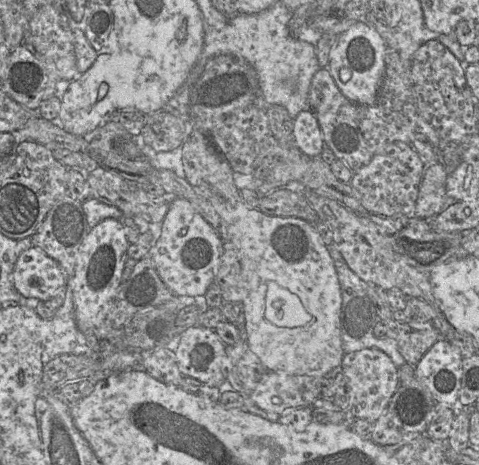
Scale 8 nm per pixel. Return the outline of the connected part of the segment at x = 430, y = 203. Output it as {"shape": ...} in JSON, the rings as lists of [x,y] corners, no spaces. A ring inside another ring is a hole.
{"shape":[[[441,163],[427,165],[416,200],[415,216],[431,220],[448,207],[447,176],[448,173]]]}

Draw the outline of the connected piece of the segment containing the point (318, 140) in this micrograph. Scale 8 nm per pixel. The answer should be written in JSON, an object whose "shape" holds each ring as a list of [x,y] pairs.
{"shape":[[[304,110],[295,117],[293,143],[310,158],[320,157],[326,147],[317,118],[310,110]]]}

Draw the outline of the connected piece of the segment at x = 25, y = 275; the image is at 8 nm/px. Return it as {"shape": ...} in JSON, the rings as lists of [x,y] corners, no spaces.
{"shape":[[[32,246],[17,258],[12,283],[23,297],[46,301],[65,292],[66,275],[55,260]]]}

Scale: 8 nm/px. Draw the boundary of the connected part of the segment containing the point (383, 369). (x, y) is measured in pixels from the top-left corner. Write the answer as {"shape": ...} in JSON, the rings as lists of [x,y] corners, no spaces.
{"shape":[[[364,348],[344,353],[340,372],[348,382],[350,409],[356,418],[375,422],[385,411],[391,397],[399,386],[399,369],[391,358],[377,348]]]}

